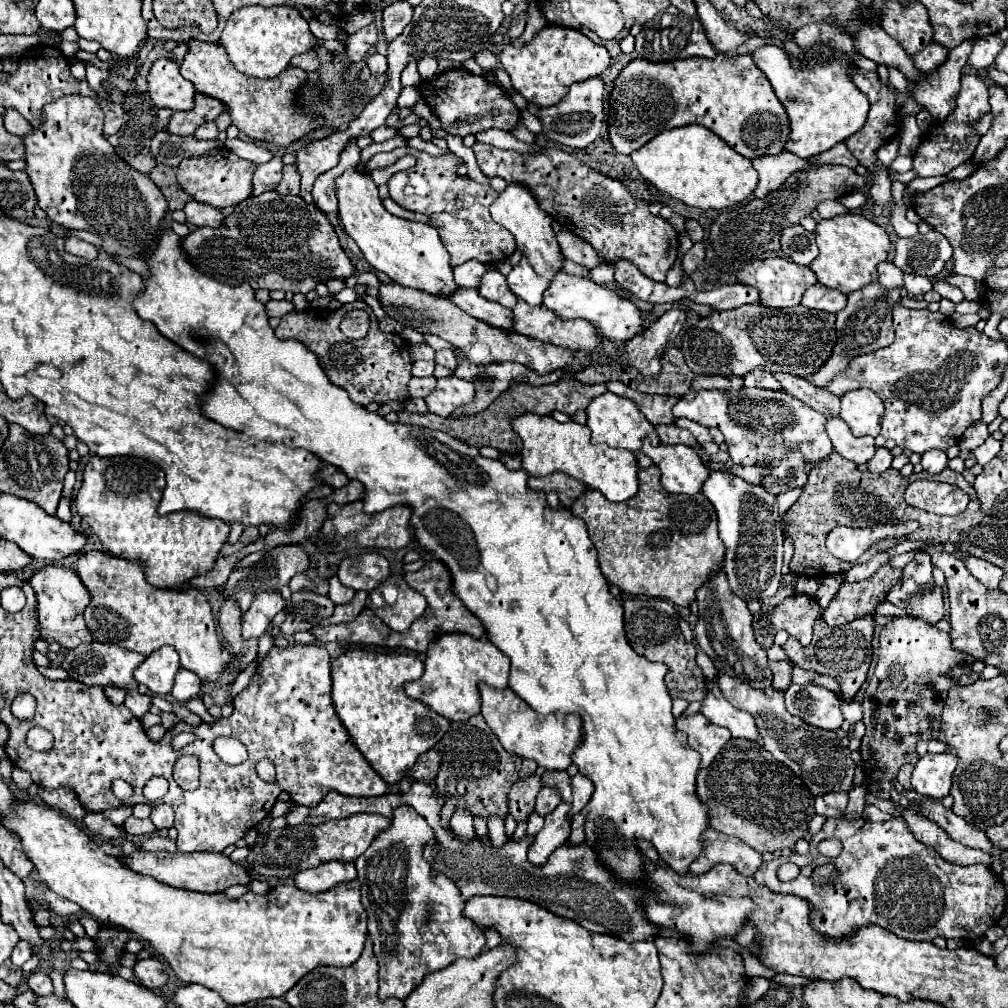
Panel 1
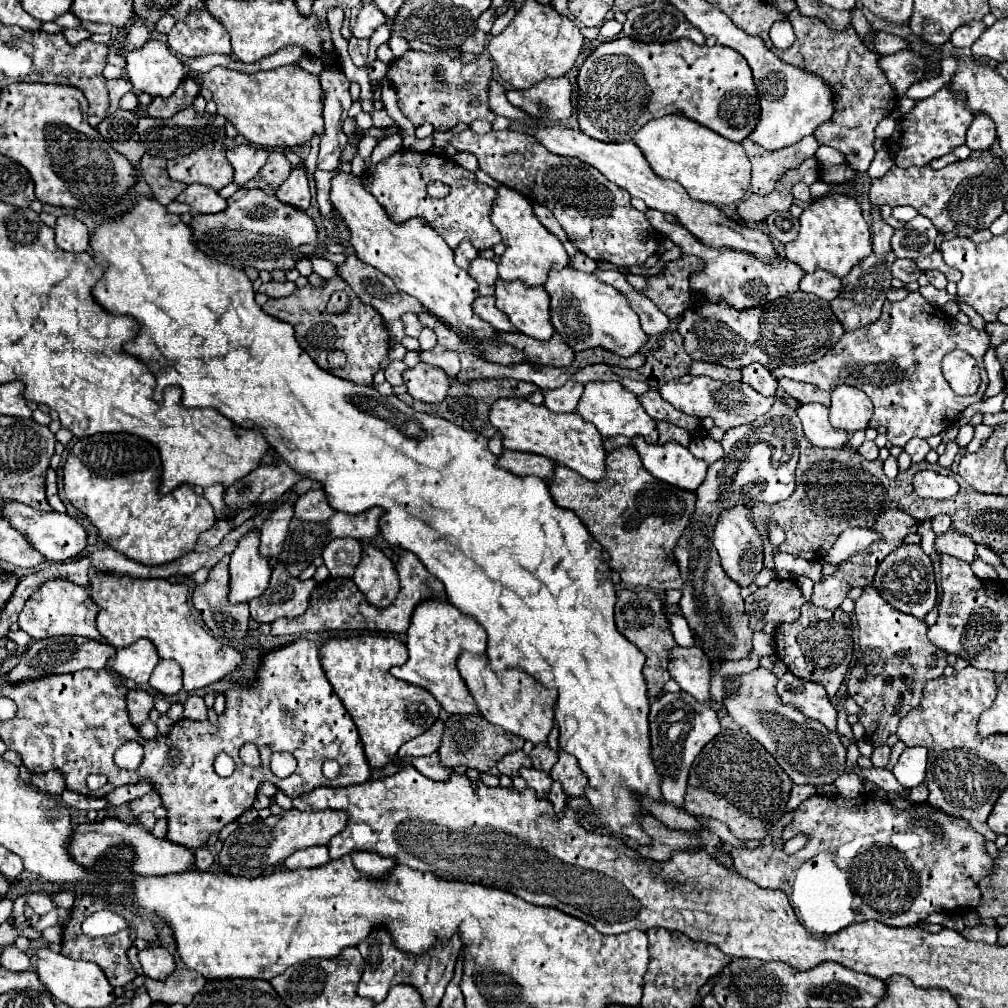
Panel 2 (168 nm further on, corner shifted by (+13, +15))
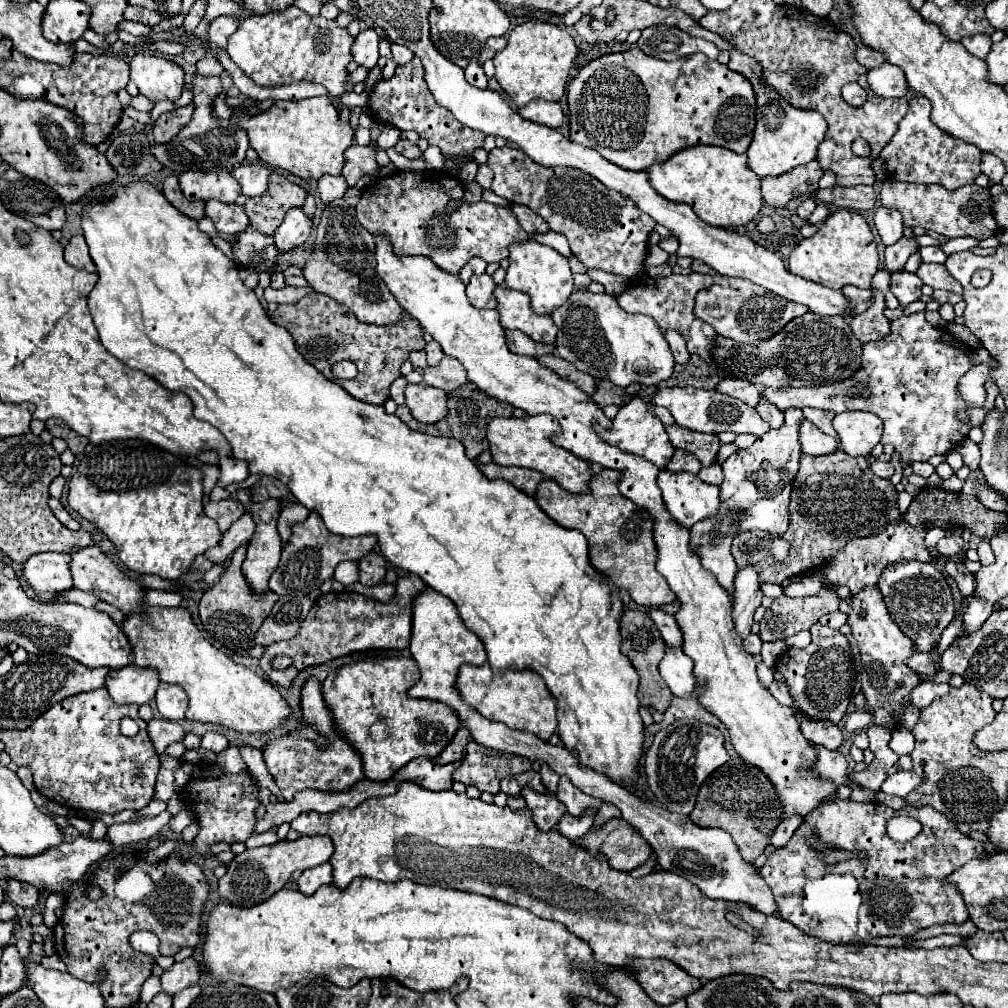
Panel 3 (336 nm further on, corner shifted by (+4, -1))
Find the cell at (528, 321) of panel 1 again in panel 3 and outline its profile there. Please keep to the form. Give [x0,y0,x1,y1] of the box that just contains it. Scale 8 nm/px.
[494,286,556,344]

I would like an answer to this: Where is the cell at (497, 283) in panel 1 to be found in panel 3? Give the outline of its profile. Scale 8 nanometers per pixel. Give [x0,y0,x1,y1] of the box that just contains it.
[466,274,496,308]

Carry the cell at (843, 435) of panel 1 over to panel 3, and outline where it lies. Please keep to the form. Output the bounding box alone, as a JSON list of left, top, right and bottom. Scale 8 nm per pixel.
[800,420,838,456]

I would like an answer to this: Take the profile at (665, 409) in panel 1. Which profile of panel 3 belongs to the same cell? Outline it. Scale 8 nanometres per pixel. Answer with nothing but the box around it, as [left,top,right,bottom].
[666,424,720,466]

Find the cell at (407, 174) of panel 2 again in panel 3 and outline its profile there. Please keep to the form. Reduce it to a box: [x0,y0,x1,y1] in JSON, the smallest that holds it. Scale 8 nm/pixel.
[356,172,530,276]

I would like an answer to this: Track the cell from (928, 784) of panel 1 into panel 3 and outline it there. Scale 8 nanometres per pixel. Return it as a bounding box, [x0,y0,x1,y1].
[882,770,924,798]

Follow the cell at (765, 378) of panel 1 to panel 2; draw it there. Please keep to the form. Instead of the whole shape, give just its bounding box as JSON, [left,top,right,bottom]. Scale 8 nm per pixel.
[741,364,777,396]

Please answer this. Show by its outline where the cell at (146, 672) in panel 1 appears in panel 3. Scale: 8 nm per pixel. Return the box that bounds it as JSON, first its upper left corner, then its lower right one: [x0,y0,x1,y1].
[106,664,158,704]

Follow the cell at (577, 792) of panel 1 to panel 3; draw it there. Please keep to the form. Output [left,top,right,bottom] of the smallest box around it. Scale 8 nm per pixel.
[556,778,602,816]

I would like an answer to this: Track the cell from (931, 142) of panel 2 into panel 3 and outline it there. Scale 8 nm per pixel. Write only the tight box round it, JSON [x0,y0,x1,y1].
[880,96,982,190]

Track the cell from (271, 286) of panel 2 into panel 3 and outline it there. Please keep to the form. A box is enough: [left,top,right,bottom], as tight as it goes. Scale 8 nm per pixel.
[264,286,312,304]

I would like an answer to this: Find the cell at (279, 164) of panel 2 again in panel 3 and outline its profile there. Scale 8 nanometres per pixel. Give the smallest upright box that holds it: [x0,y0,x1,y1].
[244,172,306,236]

